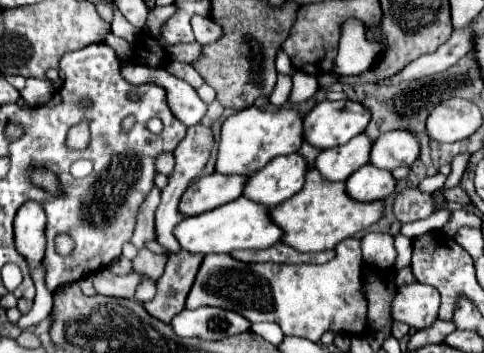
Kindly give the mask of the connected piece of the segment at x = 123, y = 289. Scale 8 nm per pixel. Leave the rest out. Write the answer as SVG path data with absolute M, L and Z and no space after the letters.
M102 268L96 272L94 288L98 294L104 294L104 296L132 298L134 290L138 286L138 278L140 278L140 274L136 274L136 272L130 272L126 276L116 276L108 268Z

